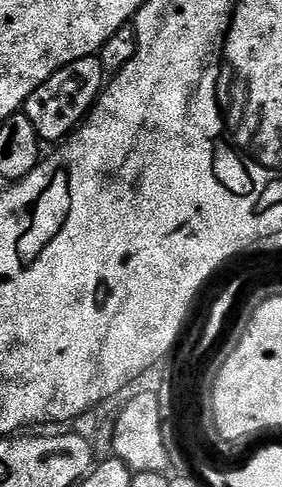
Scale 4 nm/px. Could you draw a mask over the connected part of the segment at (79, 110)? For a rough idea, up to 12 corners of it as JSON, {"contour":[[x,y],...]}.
{"contour":[[94,55],[57,69],[27,98],[44,144],[87,118],[104,86]]}

